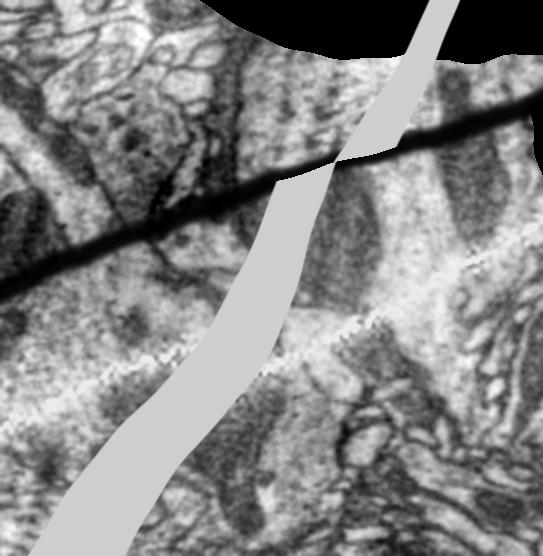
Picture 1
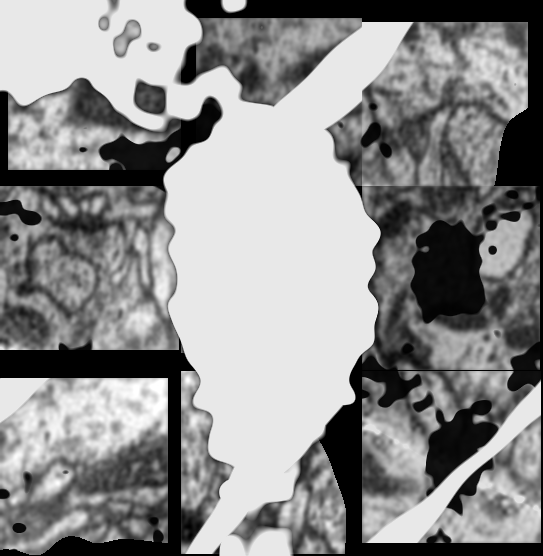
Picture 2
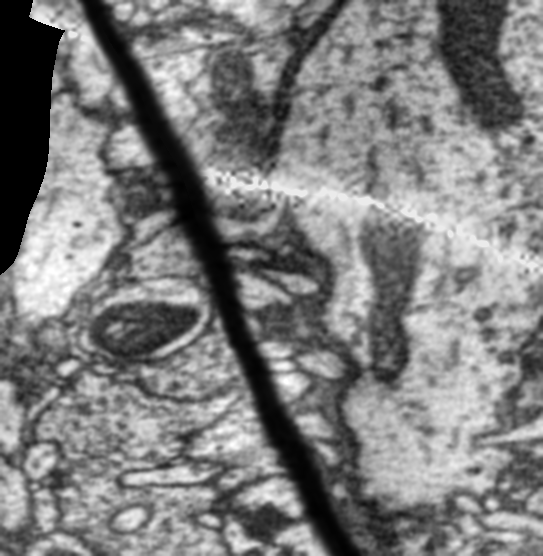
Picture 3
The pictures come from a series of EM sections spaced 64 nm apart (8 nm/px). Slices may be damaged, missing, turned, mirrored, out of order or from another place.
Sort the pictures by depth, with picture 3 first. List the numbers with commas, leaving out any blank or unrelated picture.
3, 2, 1

